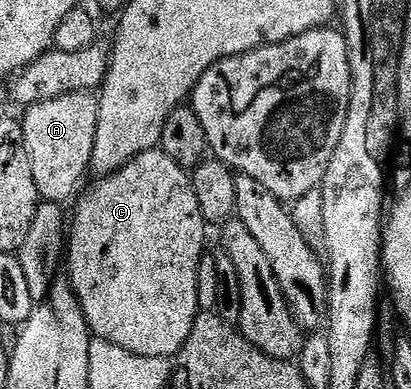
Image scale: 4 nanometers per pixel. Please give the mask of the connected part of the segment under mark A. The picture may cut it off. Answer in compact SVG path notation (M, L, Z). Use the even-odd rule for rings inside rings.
M89 93L64 95L55 101L43 101L28 108L21 119L23 137L27 141L27 153L31 157L31 173L35 173L35 185L42 200L47 203L68 204L68 199L81 187L85 174L90 174L95 149L95 129L97 128L98 100Z

